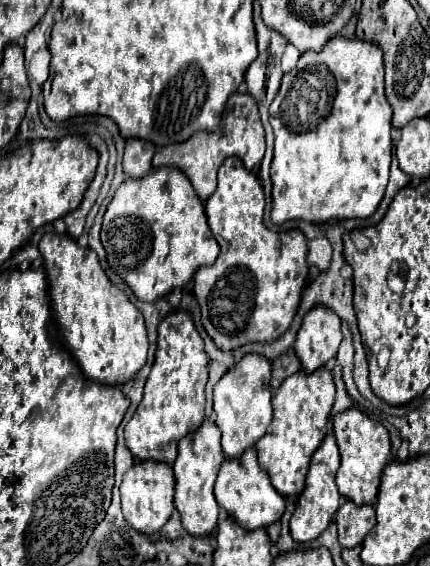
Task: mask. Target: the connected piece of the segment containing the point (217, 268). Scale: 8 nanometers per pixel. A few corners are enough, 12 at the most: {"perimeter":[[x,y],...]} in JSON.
{"perimeter":[[238,157],[206,201],[218,259],[194,275],[222,351],[282,337],[308,277],[306,235],[262,221]]}

